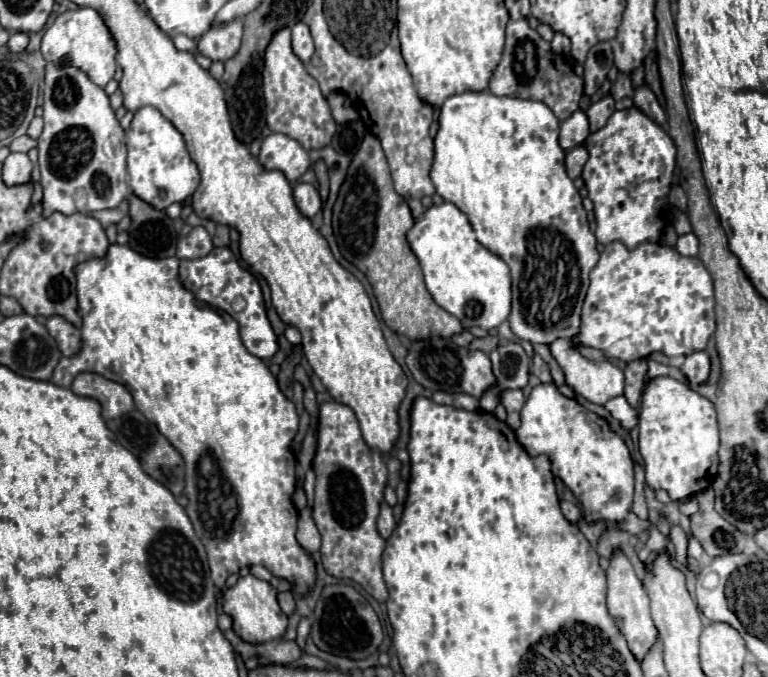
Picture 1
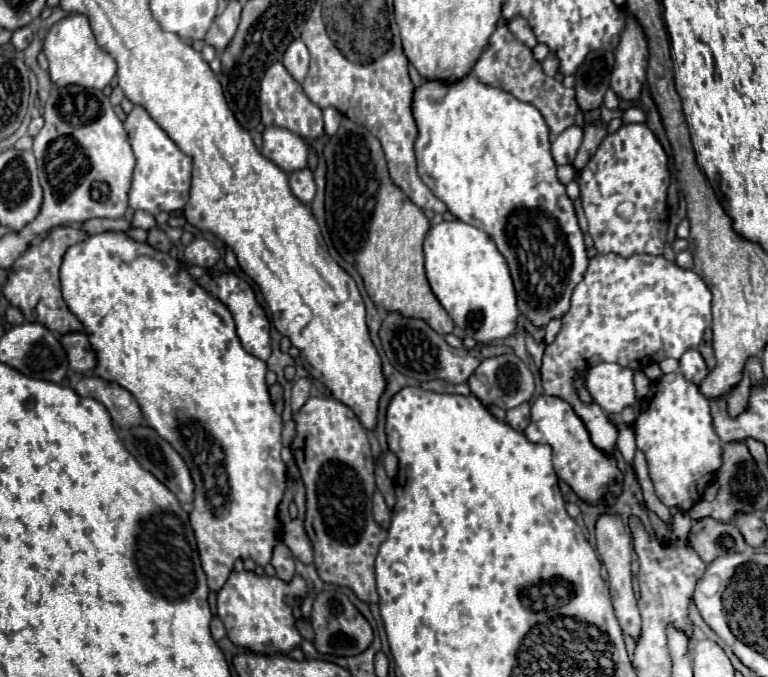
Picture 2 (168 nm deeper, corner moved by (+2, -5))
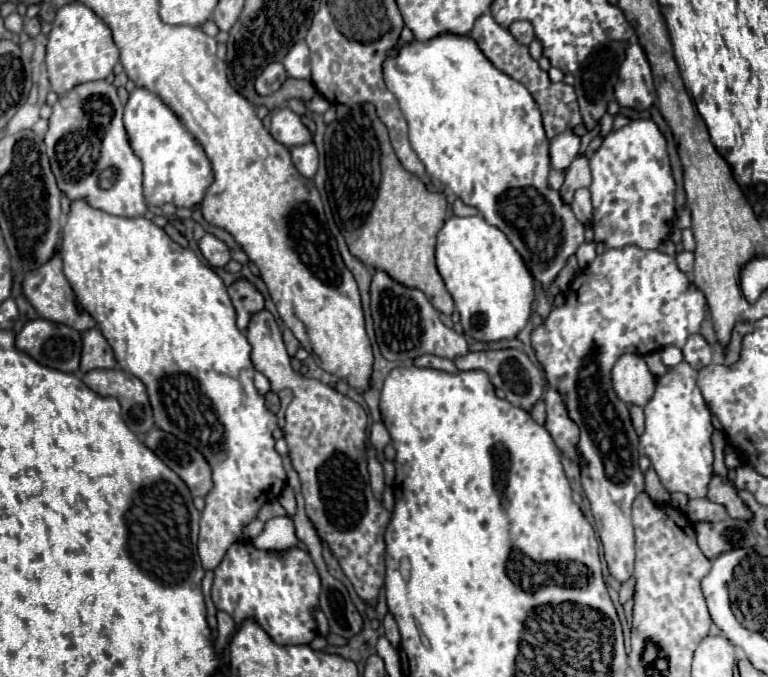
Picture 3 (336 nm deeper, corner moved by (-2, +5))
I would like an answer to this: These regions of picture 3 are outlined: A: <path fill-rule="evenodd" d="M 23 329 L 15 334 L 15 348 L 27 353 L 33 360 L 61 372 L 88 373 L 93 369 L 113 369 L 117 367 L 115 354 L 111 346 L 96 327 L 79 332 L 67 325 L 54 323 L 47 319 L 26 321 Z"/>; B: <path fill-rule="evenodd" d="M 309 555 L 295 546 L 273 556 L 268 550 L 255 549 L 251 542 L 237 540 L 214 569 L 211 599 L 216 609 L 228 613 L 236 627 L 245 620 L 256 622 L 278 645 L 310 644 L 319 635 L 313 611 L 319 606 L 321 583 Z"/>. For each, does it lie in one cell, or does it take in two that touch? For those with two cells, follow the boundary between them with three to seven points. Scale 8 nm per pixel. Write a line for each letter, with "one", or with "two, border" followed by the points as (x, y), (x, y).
A: two, border (82, 332), (80, 352), (79, 372)
B: one

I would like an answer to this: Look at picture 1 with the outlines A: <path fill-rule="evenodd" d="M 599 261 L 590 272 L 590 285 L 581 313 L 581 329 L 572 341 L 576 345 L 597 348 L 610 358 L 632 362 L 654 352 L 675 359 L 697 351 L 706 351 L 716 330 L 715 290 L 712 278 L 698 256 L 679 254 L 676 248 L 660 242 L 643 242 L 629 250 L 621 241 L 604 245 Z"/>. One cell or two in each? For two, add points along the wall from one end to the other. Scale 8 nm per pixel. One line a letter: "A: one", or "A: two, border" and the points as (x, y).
A: one

